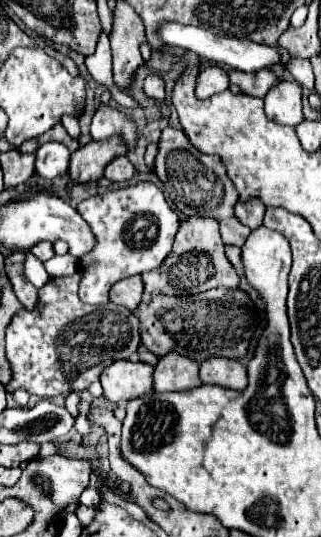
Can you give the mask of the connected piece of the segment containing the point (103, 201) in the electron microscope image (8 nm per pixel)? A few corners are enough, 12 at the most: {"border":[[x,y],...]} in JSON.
{"border":[[152,182],[78,204],[96,246],[78,296],[158,268],[180,222]]}

